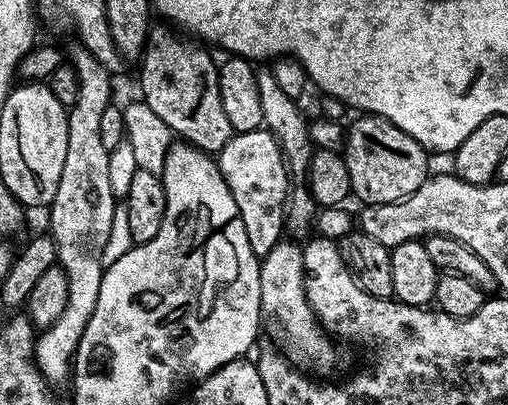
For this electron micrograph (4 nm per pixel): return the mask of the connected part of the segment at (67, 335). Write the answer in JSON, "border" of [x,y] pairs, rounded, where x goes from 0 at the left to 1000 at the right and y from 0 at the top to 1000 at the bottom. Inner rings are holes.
{"border":[[[148,109],[140,133],[136,123],[136,153],[152,178],[159,230],[152,235],[152,257],[138,264],[132,284],[136,365],[128,365],[128,407],[120,412],[120,454],[112,454],[112,484],[104,484],[96,511],[96,526],[100,526],[96,575],[108,595],[112,654],[124,664],[136,691],[136,751],[128,756],[128,770],[120,770],[120,790],[112,790],[112,800],[83,817],[69,847],[69,899],[100,948],[124,943],[130,933],[134,941],[144,914],[148,862],[167,820],[167,800],[175,800],[175,780],[183,780],[183,760],[191,760],[191,721],[199,721],[199,691],[207,664],[203,654],[207,602],[215,593],[215,563],[222,563],[222,523],[230,506],[230,494],[222,484],[222,462],[215,454],[219,373],[207,365],[207,353],[199,346],[199,286],[207,279],[207,267],[220,259],[222,252],[222,242],[219,242],[220,185],[161,109]]]}

